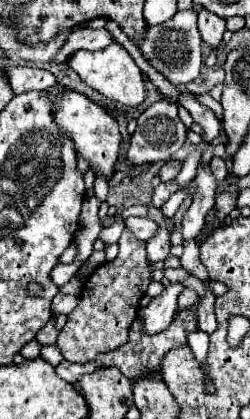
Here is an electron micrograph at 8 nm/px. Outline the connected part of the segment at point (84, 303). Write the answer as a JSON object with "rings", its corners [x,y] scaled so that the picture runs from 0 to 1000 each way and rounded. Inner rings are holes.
{"rings":[[[492,551],[476,570],[476,609],[444,628],[412,628],[388,637],[332,675],[332,714],[316,728],[268,752],[268,771],[236,795],[228,828],[252,852],[292,866],[356,866],[396,842],[460,838],[508,819],[508,790],[548,757],[556,714],[580,704],[588,680],[604,675],[604,642],[580,609],[580,575],[556,575]]]}

